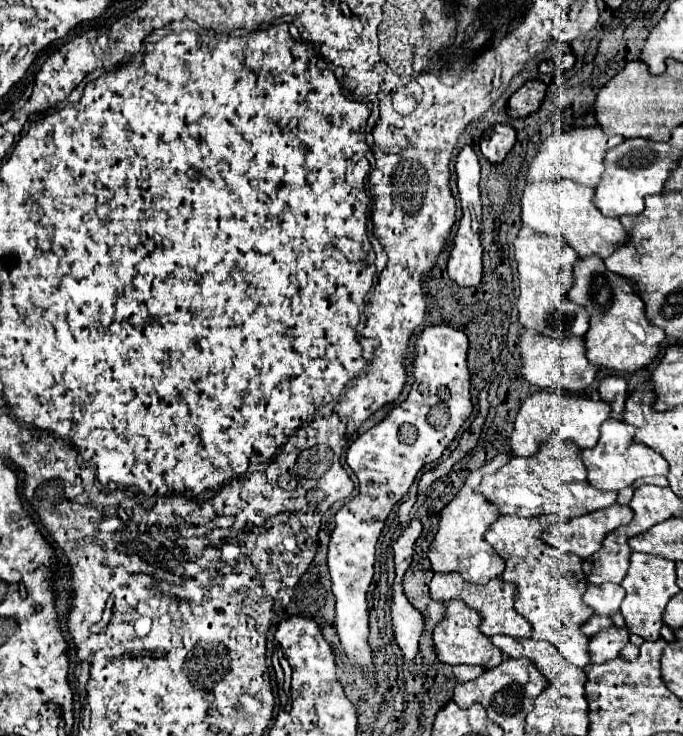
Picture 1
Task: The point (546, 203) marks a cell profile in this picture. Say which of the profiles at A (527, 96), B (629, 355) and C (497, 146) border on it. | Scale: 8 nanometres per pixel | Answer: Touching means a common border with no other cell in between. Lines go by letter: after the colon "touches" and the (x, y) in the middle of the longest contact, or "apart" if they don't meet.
A: apart
B: touches (592, 254)
C: apart

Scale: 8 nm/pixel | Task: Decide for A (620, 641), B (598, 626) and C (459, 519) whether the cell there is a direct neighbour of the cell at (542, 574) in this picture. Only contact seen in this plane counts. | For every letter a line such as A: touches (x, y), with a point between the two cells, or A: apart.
A: touches (588, 651)
B: touches (582, 626)
C: touches (493, 547)

